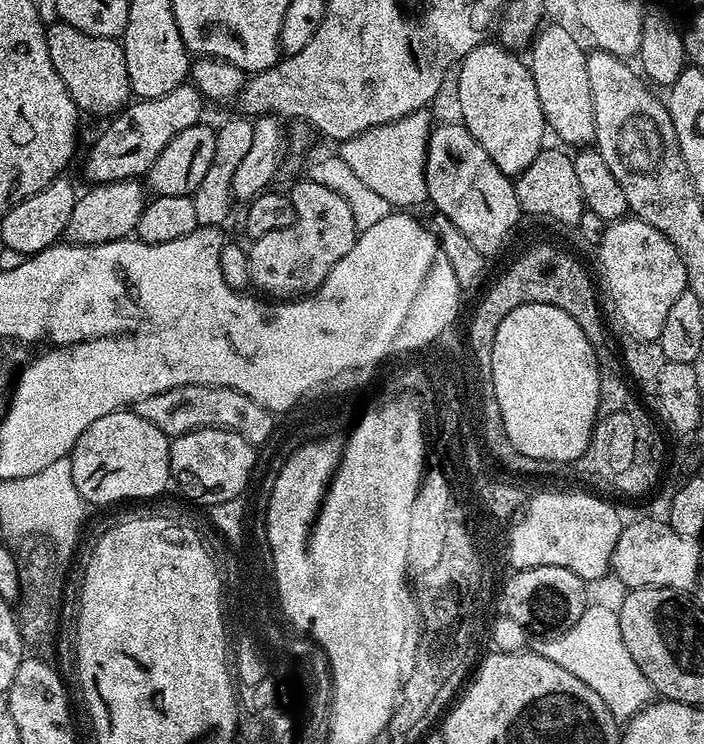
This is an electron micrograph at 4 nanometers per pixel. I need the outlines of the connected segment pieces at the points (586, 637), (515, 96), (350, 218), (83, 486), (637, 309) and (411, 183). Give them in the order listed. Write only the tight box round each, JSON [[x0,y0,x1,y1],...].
[[538,603,653,722],[456,42,546,178],[247,178,358,298],[70,410,172,505],[598,220,688,341],[338,111,434,210]]

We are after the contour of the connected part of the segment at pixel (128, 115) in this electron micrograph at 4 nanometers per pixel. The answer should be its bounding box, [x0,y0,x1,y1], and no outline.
[84,82,205,184]

